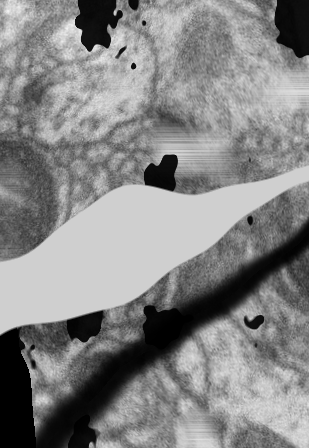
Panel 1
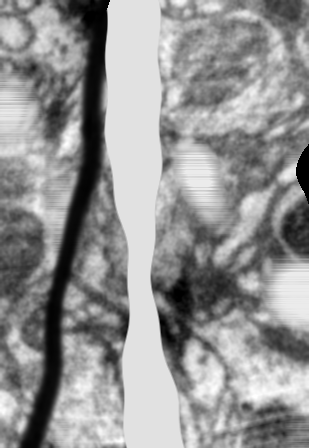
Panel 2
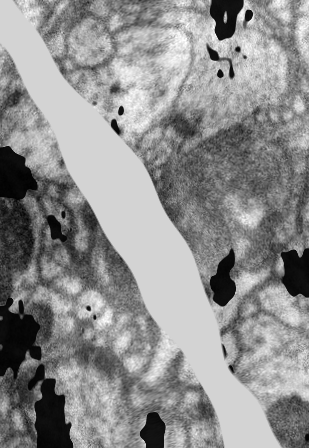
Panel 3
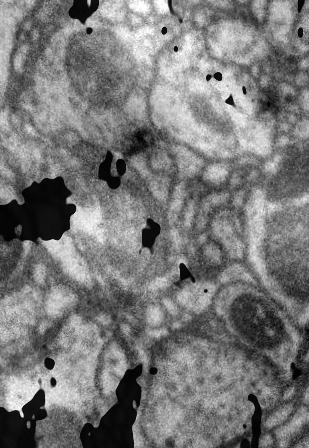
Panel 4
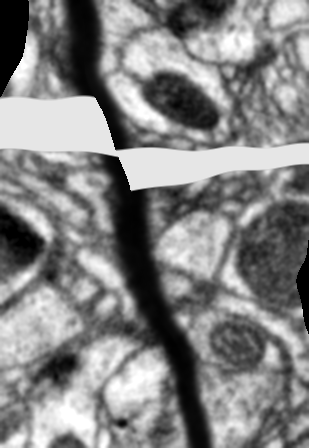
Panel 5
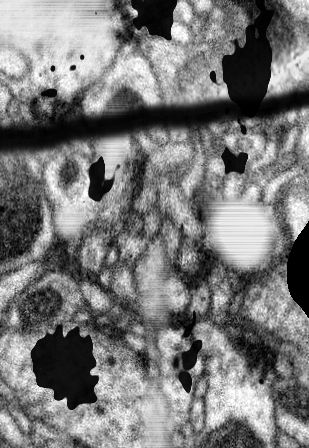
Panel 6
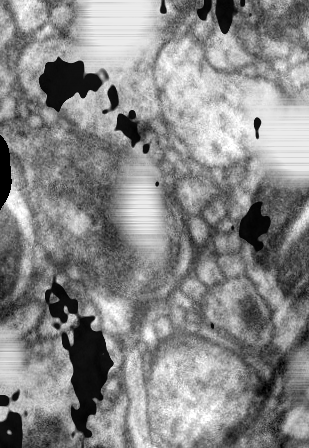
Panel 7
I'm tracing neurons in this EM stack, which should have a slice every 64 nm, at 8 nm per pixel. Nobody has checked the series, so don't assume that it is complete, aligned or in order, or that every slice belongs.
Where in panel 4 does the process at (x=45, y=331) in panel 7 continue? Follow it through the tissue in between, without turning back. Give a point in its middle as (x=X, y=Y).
(x=59, y=299)

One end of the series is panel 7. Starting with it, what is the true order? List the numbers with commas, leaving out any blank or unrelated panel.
7, 3, 1, 4, 2, 5, 6

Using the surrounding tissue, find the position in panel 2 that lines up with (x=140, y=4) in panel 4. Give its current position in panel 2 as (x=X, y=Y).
(x=176, y=0)

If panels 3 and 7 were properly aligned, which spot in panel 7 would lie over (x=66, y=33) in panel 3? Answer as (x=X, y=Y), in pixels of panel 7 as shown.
(x=253, y=38)

